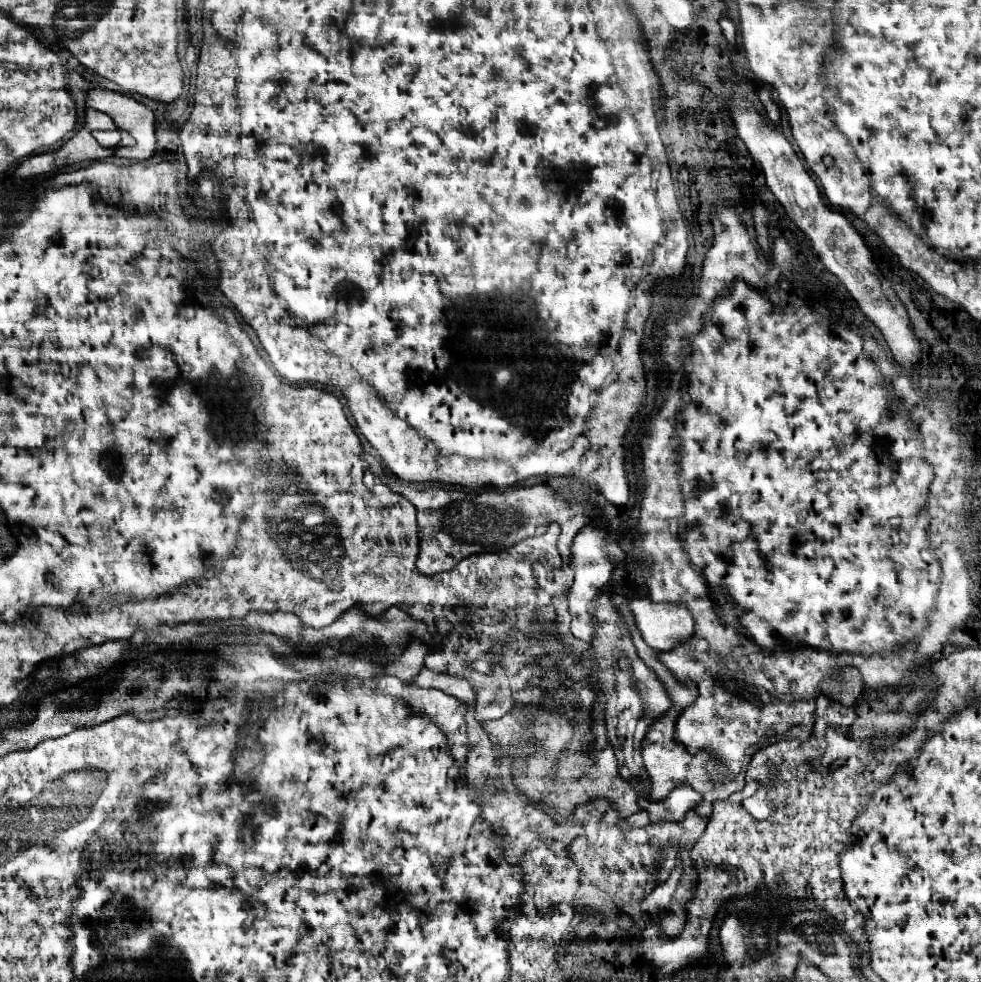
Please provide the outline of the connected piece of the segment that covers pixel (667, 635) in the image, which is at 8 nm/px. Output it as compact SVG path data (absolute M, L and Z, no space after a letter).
M646 597L632 601L632 611L650 647L668 651L694 635L694 617L682 603L652 603Z

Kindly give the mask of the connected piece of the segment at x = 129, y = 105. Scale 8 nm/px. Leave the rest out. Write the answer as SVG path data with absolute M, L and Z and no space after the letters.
M94 89L88 93L86 97L86 105L90 109L96 109L96 111L102 111L106 113L108 117L112 117L112 121L116 123L118 129L124 129L128 131L136 143L132 147L116 147L116 155L118 157L126 157L126 159L138 159L138 161L146 161L150 159L154 153L156 153L156 123L154 123L154 113L140 101L128 97L128 95L122 95L122 93L116 93L116 91L108 91L108 89Z

